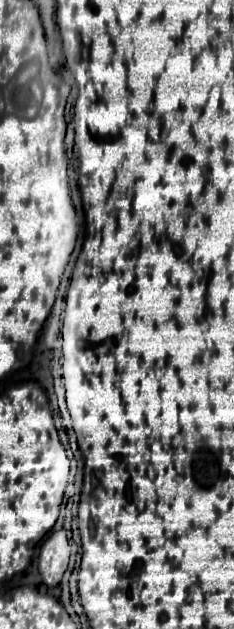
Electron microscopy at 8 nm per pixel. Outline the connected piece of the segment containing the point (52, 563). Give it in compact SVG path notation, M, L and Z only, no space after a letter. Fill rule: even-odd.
M56 530L48 540L40 546L38 554L38 570L42 574L44 584L56 586L60 584L70 560L70 544L64 530Z

